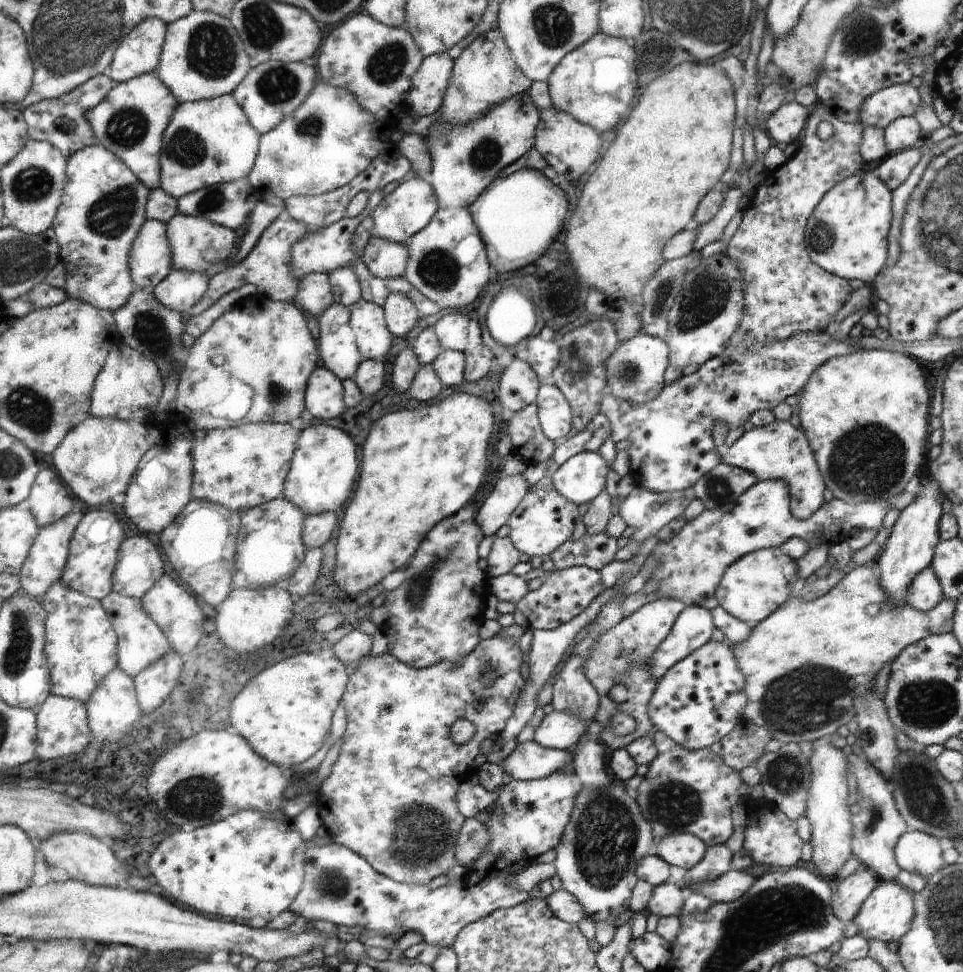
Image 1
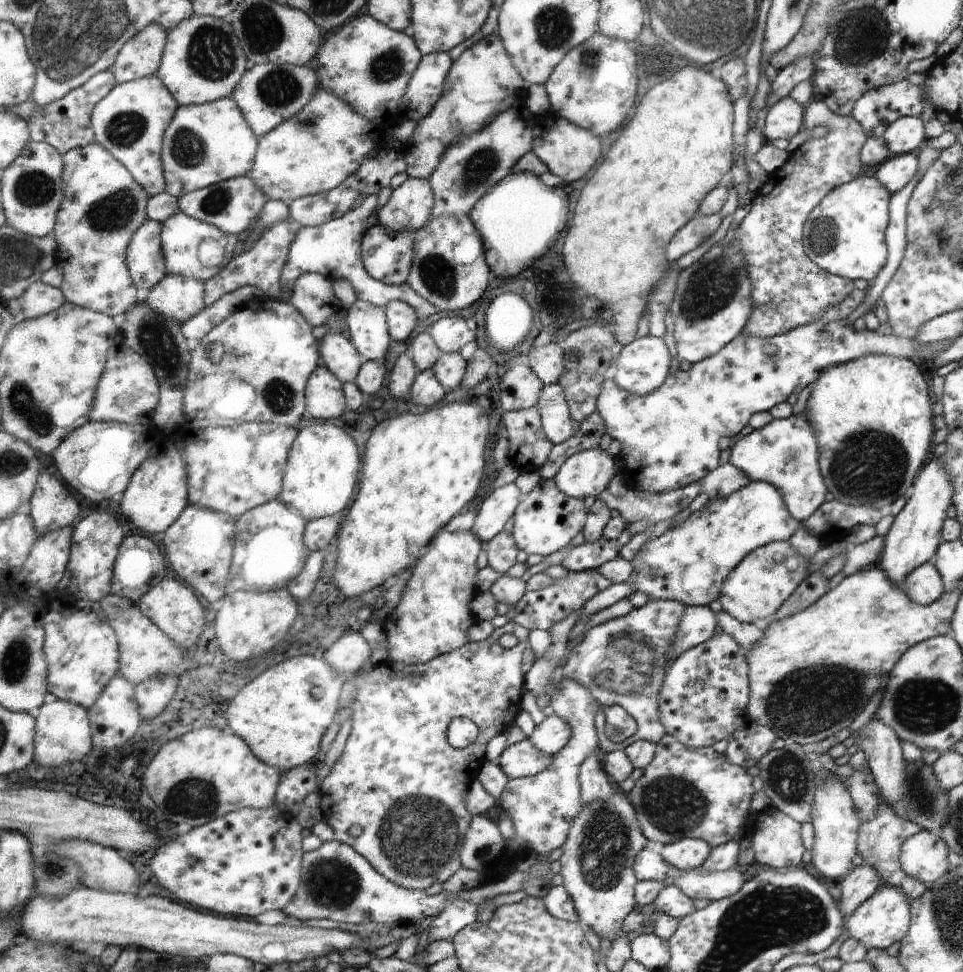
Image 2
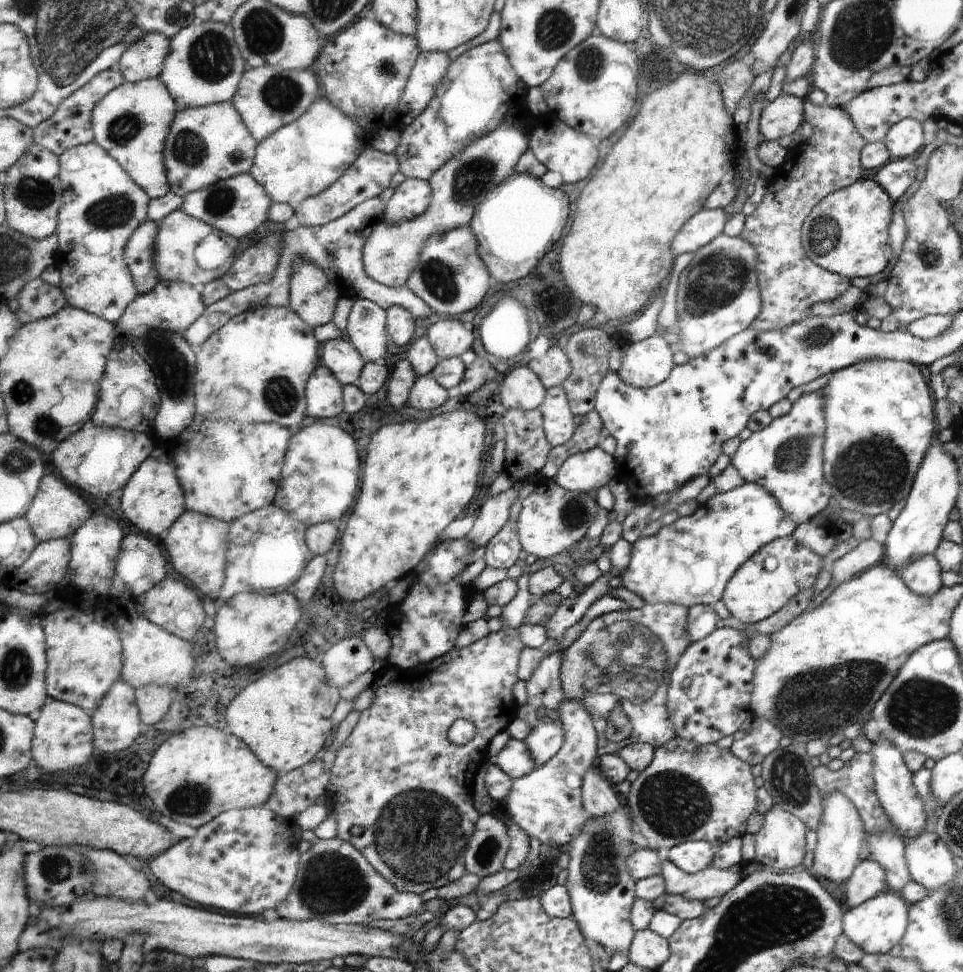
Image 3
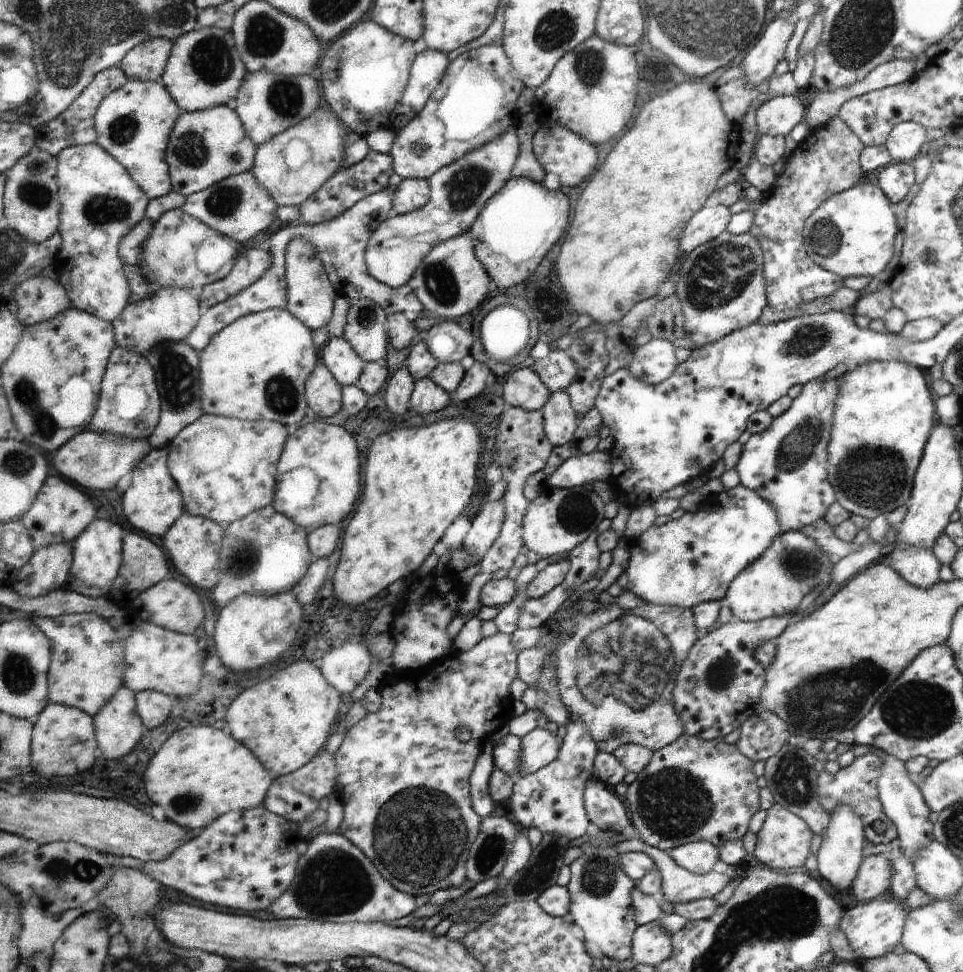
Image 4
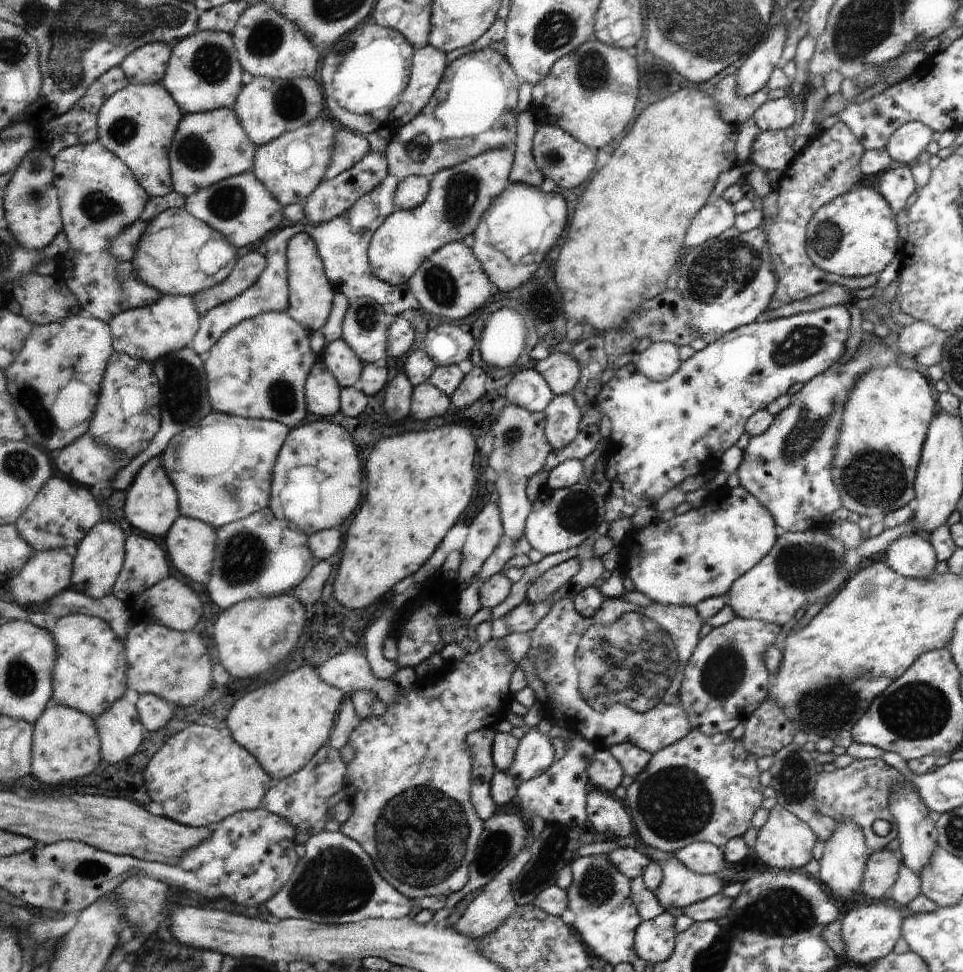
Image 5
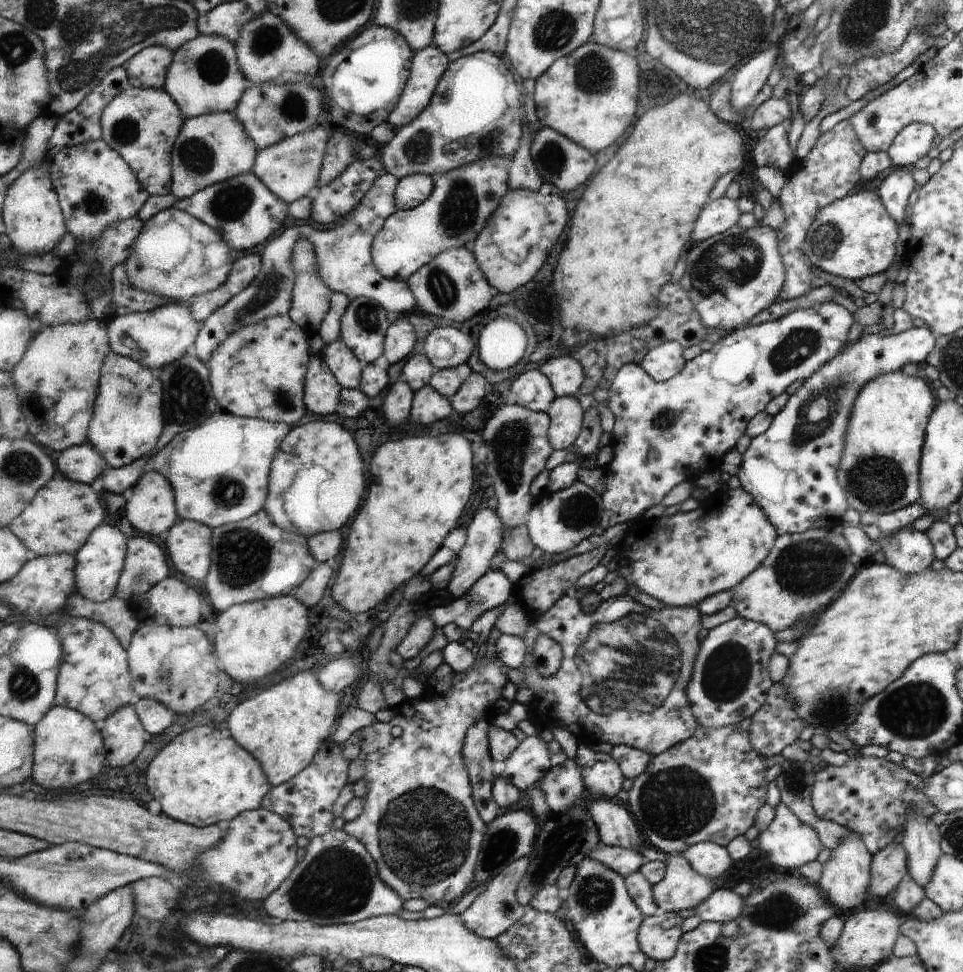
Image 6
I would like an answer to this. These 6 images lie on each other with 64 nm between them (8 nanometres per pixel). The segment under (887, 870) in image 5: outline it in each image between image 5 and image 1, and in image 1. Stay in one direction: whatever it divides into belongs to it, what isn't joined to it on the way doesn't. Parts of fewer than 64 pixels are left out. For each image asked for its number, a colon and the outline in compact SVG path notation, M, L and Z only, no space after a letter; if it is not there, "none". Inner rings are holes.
1: M861 868L847 878L837 878L835 882L837 882L837 886L833 892L833 914L843 924L847 924L847 922L853 922L853 918L861 910L863 902L877 888L879 878L871 870Z
2: M857 864L851 868L845 880L843 878L839 880L839 886L841 886L841 896L839 896L841 910L847 916L851 916L865 900L869 900L869 896L873 896L883 886L883 882L873 866Z
3: M863 860L861 864L857 864L853 876L849 876L849 880L841 886L841 890L845 892L845 904L849 908L859 908L867 902L867 898L881 894L883 888L883 870L875 860Z
4: M869 856L861 864L857 872L857 880L853 880L853 888L847 894L853 894L857 904L869 904L871 898L881 898L881 894L893 882L893 866L885 856Z

